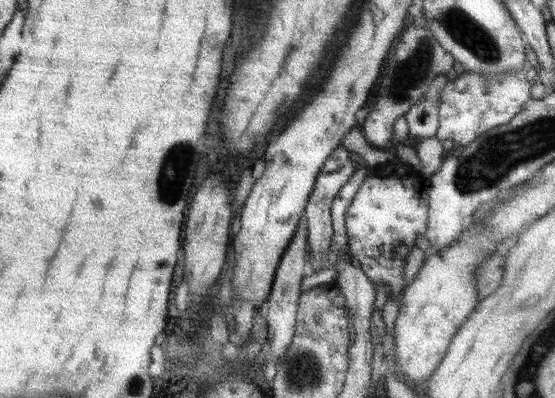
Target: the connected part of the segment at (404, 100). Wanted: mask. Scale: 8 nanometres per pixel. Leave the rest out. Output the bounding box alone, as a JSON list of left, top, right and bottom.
[363,26,455,150]

